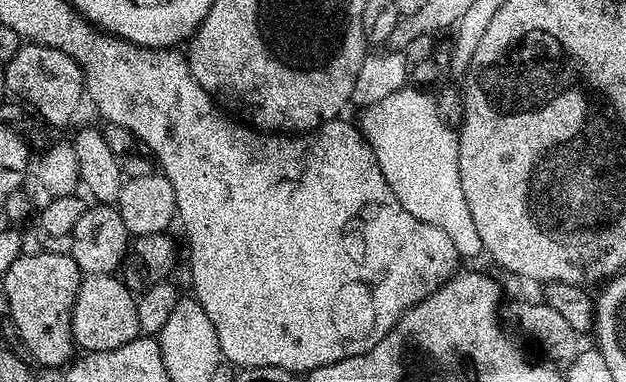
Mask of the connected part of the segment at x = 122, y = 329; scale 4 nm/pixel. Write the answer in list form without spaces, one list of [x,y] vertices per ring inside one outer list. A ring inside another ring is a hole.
[[[94,274],[82,281],[73,305],[73,340],[82,351],[123,348],[123,344],[134,342],[140,334],[134,291],[129,291],[113,274]]]

